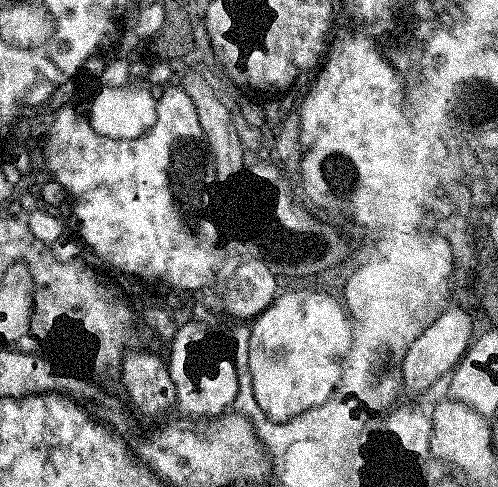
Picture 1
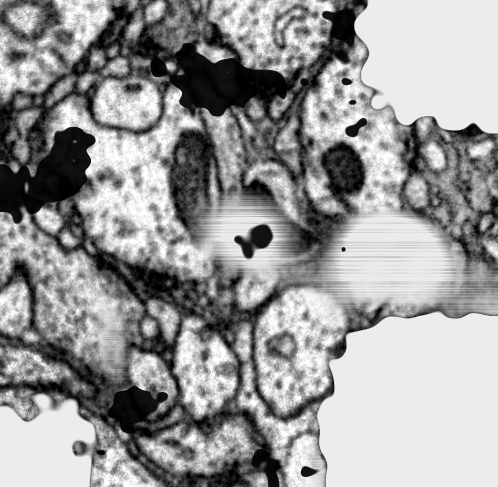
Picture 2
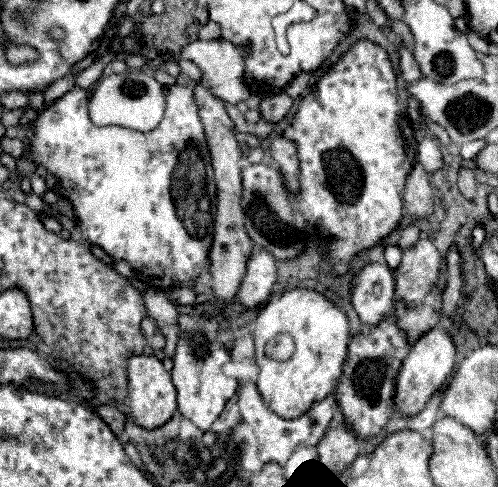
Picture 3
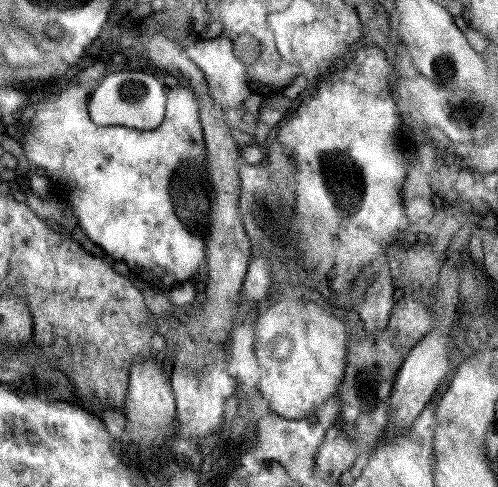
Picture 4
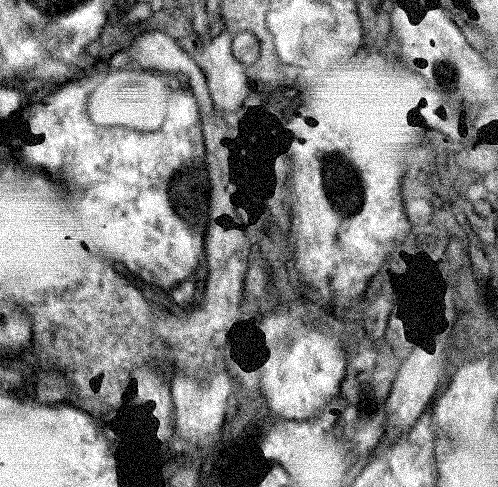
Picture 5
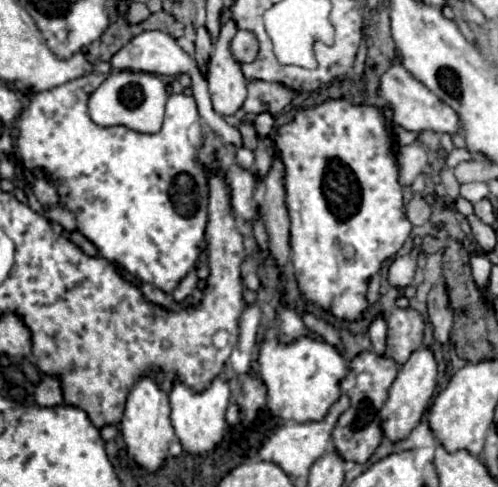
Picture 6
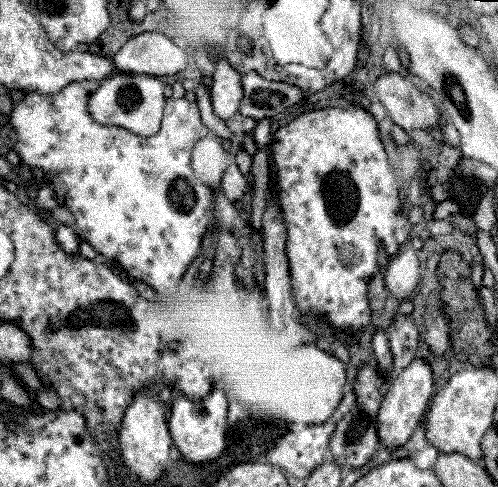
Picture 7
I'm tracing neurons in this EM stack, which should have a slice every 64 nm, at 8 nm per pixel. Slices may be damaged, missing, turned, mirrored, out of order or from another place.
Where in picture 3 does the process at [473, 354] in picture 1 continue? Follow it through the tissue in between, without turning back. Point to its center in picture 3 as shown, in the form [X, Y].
[490, 372]

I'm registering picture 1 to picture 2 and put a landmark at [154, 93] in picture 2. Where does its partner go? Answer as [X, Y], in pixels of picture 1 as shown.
[151, 101]

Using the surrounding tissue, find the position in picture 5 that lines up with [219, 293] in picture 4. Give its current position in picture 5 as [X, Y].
[219, 293]

